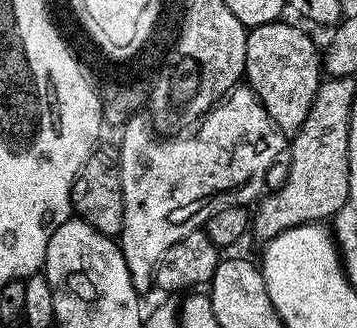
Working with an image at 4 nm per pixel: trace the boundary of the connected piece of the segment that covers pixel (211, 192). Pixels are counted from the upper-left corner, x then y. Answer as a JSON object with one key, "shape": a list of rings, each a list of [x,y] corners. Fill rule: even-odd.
{"shape":[[[239,87],[227,93],[201,118],[191,137],[159,135],[153,124],[143,117],[135,115],[121,126],[122,146],[116,149],[124,191],[124,227],[120,234],[120,248],[130,272],[132,287],[139,295],[146,295],[152,289],[156,267],[172,243],[180,243],[184,235],[199,232],[206,220],[216,215],[216,211],[229,205],[249,206],[263,196],[267,188],[266,176],[288,145],[287,134],[281,133],[276,123],[272,123],[268,111],[264,111],[258,96],[248,87]]]}

